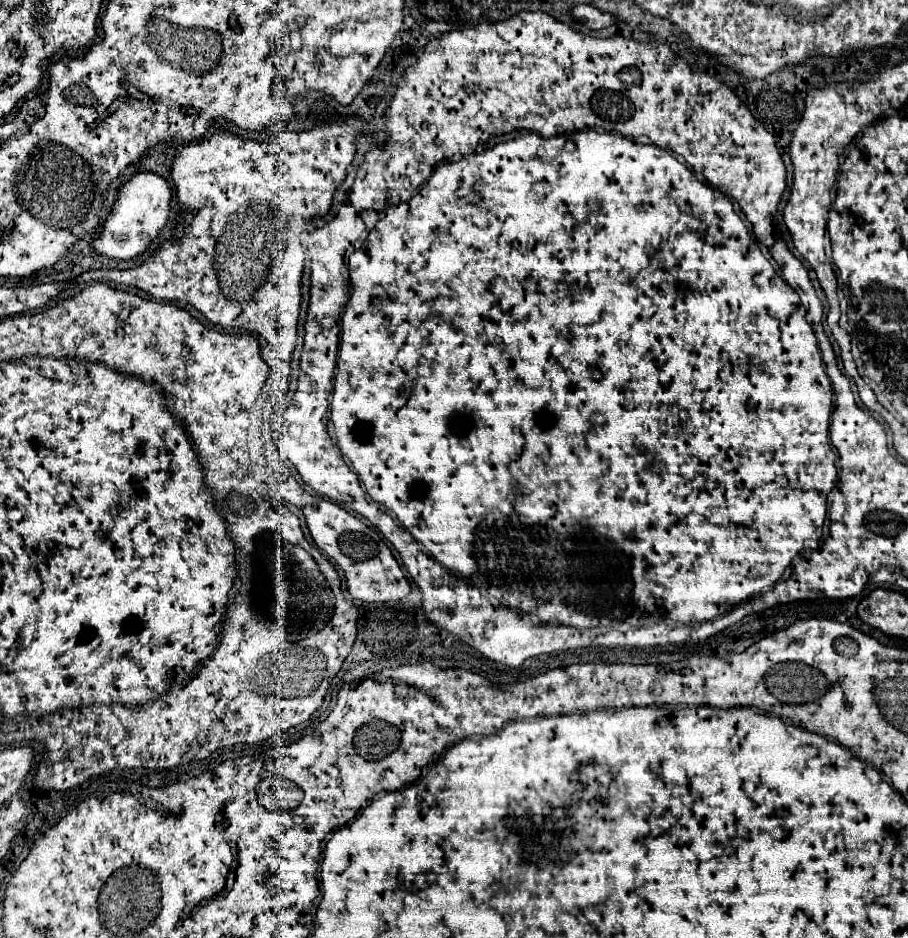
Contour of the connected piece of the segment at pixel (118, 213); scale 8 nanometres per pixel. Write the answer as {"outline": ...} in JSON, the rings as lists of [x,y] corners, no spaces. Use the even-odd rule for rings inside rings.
{"outline":[[[137,173],[133,175],[121,189],[119,199],[111,211],[111,215],[105,221],[105,227],[99,235],[99,239],[93,241],[95,251],[117,259],[117,261],[131,261],[147,251],[153,239],[161,235],[161,231],[169,223],[169,211],[171,211],[171,189],[169,183],[155,175],[155,173]]]}

